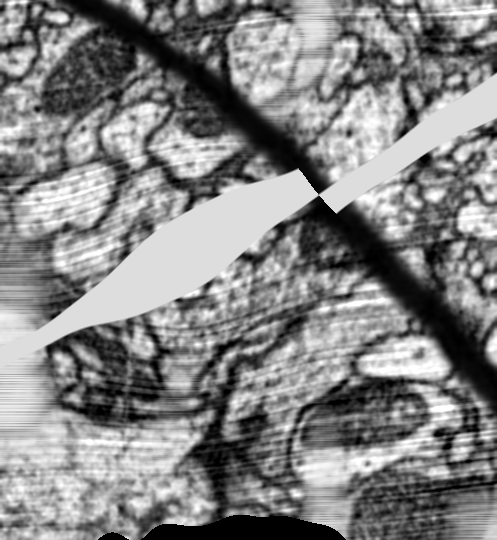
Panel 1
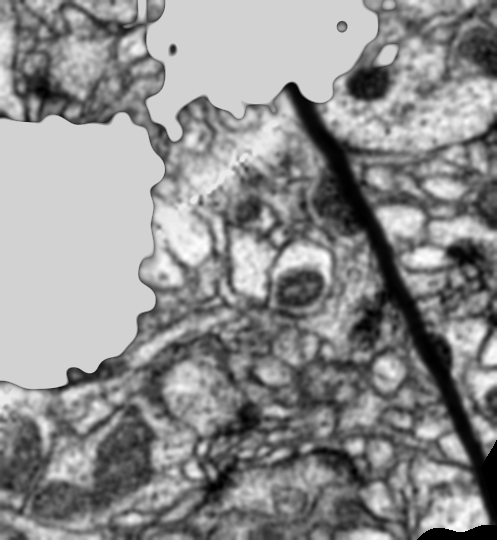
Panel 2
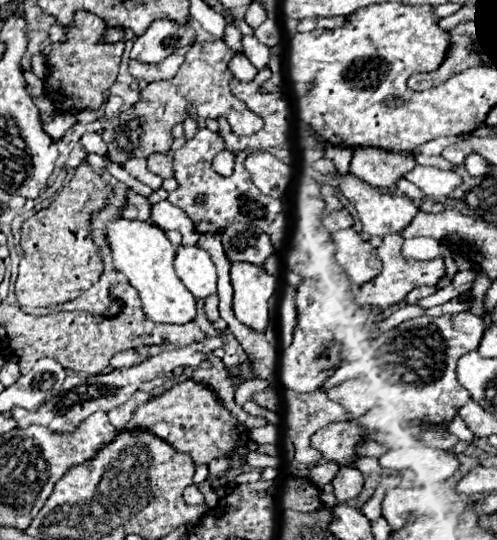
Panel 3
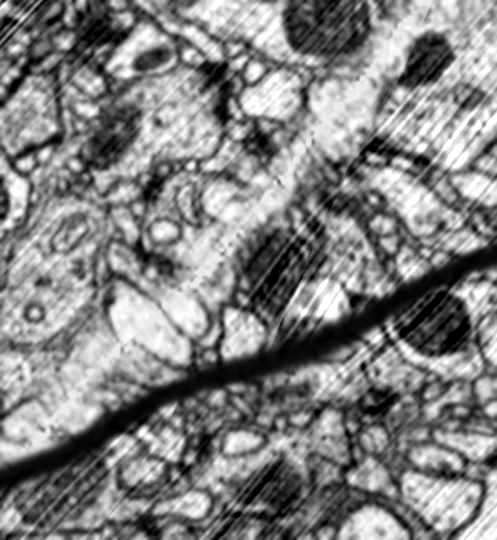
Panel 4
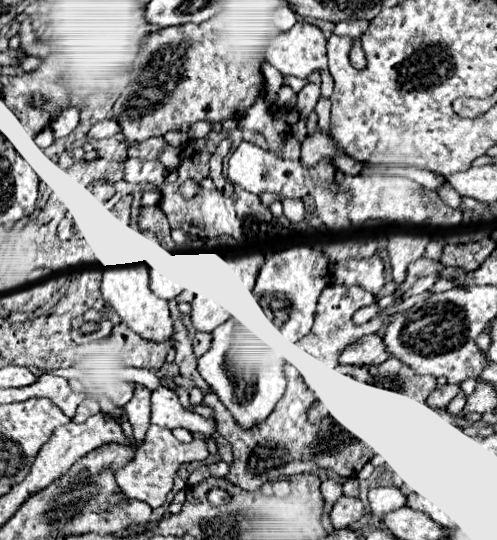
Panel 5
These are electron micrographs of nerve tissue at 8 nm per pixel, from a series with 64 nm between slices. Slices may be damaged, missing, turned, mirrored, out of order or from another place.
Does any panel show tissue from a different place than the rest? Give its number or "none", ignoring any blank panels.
1

